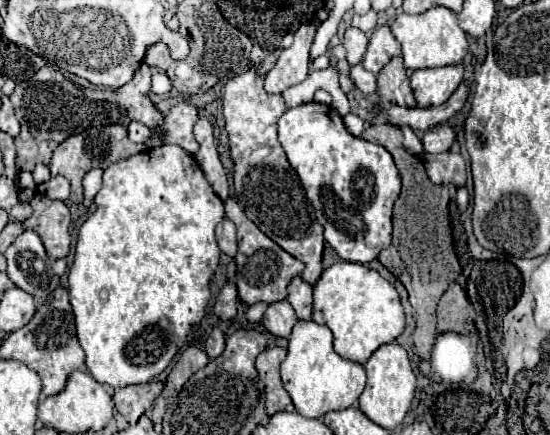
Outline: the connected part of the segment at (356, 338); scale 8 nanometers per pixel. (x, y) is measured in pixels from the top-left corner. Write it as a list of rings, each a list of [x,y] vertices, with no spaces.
[[[345,260],[329,266],[315,284],[313,320],[329,326],[339,356],[359,364],[365,364],[379,346],[393,342],[405,328],[405,314],[395,286],[373,268]]]

